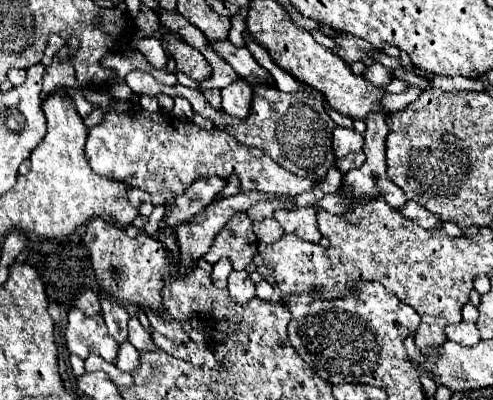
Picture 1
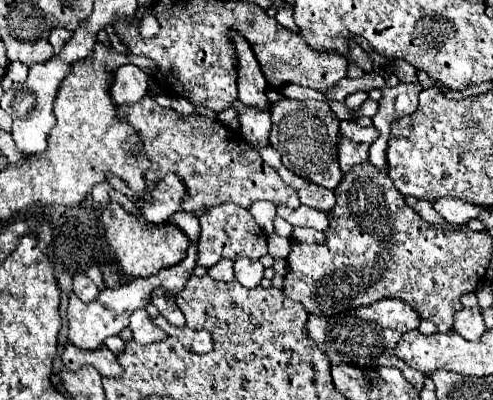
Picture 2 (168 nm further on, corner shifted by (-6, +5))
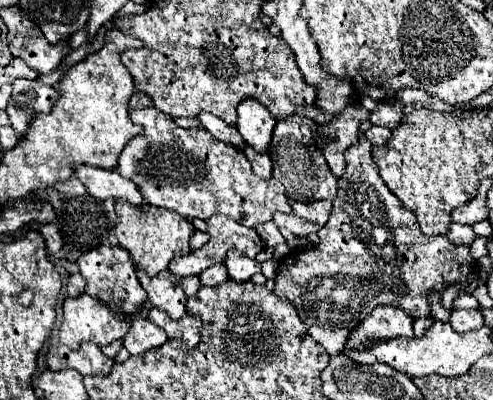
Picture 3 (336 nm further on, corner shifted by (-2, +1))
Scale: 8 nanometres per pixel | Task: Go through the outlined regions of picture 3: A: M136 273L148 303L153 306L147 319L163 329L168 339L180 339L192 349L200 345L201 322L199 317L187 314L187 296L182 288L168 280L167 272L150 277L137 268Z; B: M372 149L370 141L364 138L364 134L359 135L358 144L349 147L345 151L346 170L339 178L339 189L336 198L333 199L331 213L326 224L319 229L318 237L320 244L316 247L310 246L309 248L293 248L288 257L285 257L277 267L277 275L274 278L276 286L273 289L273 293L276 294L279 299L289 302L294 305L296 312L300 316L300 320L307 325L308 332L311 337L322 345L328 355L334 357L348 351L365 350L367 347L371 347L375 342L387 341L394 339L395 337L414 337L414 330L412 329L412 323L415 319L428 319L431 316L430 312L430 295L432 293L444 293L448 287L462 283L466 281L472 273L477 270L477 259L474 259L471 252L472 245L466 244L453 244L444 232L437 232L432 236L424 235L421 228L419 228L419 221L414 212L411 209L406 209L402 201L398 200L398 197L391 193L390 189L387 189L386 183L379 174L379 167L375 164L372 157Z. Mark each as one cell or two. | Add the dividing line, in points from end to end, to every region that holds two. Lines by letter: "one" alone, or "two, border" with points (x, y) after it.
A: two, border (153, 308), (160, 308), (174, 320), (178, 320), (186, 314)
B: two, border (412, 320), (400, 307), (391, 304), (379, 304), (344, 339), (342, 346), (344, 352)

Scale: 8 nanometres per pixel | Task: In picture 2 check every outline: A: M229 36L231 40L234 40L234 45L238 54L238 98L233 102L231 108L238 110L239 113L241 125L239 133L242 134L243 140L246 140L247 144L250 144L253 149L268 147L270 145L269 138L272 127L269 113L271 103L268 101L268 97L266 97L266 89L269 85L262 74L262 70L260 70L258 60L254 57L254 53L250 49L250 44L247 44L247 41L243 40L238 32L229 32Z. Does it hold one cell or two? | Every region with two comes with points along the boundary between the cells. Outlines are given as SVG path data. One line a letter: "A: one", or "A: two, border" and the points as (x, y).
A: two, border (236, 100), (244, 106), (255, 107), (260, 111), (268, 112)

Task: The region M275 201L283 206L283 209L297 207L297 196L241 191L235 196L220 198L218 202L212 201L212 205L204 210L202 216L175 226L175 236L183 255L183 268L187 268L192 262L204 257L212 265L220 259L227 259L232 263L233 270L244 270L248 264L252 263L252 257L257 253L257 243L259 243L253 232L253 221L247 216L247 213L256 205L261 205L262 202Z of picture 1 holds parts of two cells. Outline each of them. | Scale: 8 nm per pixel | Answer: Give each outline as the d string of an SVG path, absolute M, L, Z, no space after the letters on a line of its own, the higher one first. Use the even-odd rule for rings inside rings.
M241 191L235 196L231 195L220 198L218 202L212 201L212 205L209 205L207 210L204 210L202 216L195 217L193 221L182 222L180 225L175 226L175 236L183 255L183 268L187 268L192 262L196 262L206 255L214 239L216 239L216 235L224 229L224 226L227 226L227 223L231 221L233 217L236 217L236 214L247 214L251 209L255 208L256 205L261 205L262 202L275 201L283 206L283 209L295 209L295 207L297 207L297 196L268 194L259 191Z
M236 214L216 235L210 250L203 257L212 265L220 259L227 259L232 263L233 270L244 270L257 253L257 243L259 240L253 232L253 221L247 214Z

